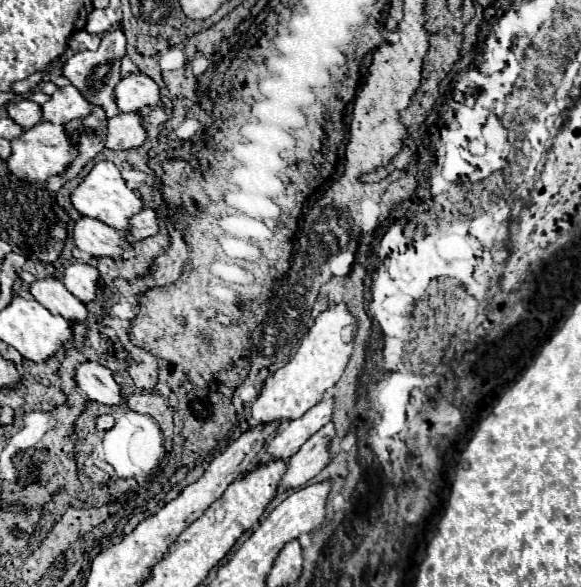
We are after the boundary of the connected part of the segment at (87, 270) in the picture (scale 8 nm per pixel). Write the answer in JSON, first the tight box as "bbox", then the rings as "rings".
{"bbox":[63,263,99,303],"rings":[[[71,263],[65,269],[63,275],[63,285],[83,303],[93,301],[95,299],[95,289],[97,289],[97,279],[99,279],[99,271],[93,265],[85,265],[85,263]]]}

